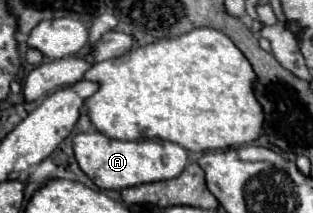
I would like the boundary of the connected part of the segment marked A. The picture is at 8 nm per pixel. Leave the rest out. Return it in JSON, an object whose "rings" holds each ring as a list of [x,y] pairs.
{"rings":[[[82,132],[74,136],[72,144],[78,166],[102,190],[122,190],[146,182],[170,180],[180,176],[188,163],[187,151],[168,140],[140,138],[132,142],[122,142],[112,140],[102,132]]]}

